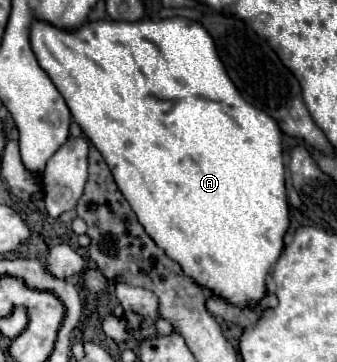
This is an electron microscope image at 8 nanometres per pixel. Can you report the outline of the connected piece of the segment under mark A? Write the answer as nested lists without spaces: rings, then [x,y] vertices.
[[[168,18],[158,22],[138,20],[132,24],[116,20],[98,20],[86,22],[76,32],[64,32],[46,22],[34,22],[30,42],[40,66],[46,70],[46,74],[52,78],[52,82],[64,96],[74,122],[84,130],[90,142],[104,156],[106,164],[112,168],[112,176],[120,192],[126,196],[132,210],[136,212],[136,218],[140,220],[148,236],[152,236],[156,246],[162,248],[168,258],[176,260],[182,266],[184,274],[192,278],[198,286],[208,288],[212,294],[226,300],[228,304],[254,310],[256,304],[266,296],[266,276],[280,258],[280,252],[284,250],[284,234],[290,228],[290,210],[284,184],[286,172],[282,160],[282,134],[276,120],[272,120],[266,112],[260,112],[240,96],[238,88],[228,78],[224,64],[220,62],[218,52],[214,48],[214,40],[208,36],[208,32],[198,22],[188,18]]]

